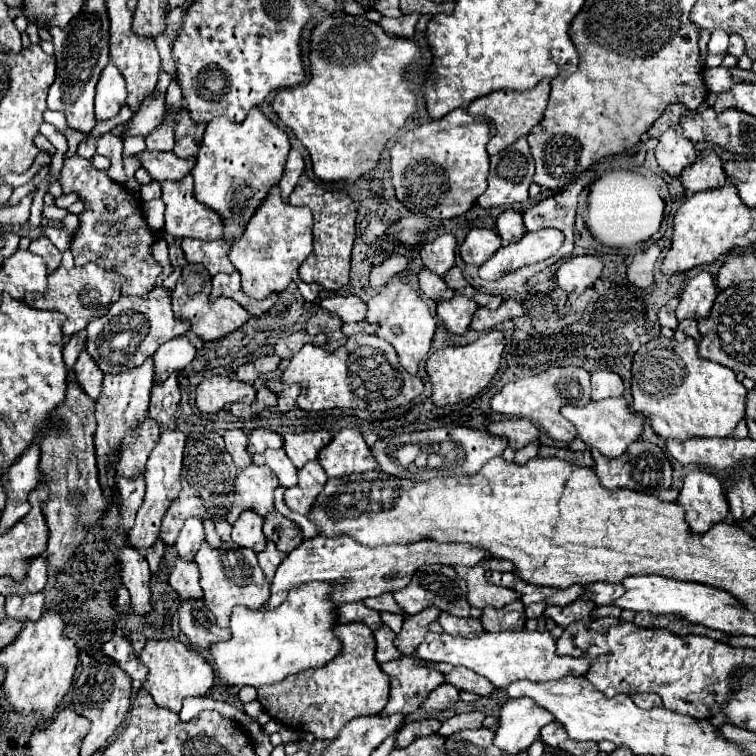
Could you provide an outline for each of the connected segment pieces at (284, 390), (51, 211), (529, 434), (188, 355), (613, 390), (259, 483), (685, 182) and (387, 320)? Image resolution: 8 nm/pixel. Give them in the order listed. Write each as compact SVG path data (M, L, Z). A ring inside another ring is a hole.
M266 381L266 387L278 395L278 405L272 407L274 413L286 413L286 411L294 409L296 399L300 395L298 385L284 385L280 381Z
M44 205L42 211L42 219L48 221L56 221L63 219L68 214L66 209L61 209L55 205Z
M506 419L500 423L492 423L488 427L488 431L494 435L508 437L510 447L514 451L520 451L528 443L538 443L538 437L540 437L538 427L528 419Z
M186 335L170 339L158 347L152 355L154 361L154 383L162 383L170 373L184 369L196 355L196 349Z
M612 371L592 373L592 399L602 401L608 397L620 397L624 393L624 381Z
M250 465L240 471L236 479L234 507L228 513L228 523L234 523L242 511L252 509L266 517L274 511L274 491L280 487L278 477L266 465Z
M704 151L694 165L682 171L680 181L682 181L682 187L686 189L686 195L722 187L726 183L726 175L724 175L720 157L714 151Z
M392 279L376 297L372 297L368 301L366 321L374 323L376 335L382 337L384 341L388 341L396 349L400 365L410 375L416 375L420 361L430 351L430 341L434 335L434 327L436 327L436 321L426 305L426 301L410 285L402 283L400 279Z

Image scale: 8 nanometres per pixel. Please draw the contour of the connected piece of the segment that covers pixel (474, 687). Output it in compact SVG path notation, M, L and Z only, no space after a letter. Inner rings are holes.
M424 663L426 667L432 667L436 671L442 671L446 677L446 683L454 685L460 691L476 693L480 697L488 697L496 691L496 687L482 675L466 669L466 667L450 667L448 663Z

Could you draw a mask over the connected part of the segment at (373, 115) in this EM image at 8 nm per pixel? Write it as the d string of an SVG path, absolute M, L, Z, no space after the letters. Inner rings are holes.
M338 13L324 19L312 29L308 59L310 79L292 89L278 91L272 101L272 109L276 111L278 119L294 131L296 139L308 149L318 179L322 179L324 183L356 183L364 173L376 169L386 143L402 129L406 119L416 113L416 93L408 83L404 69L412 65L414 59L420 59L420 49L412 39L390 39L378 27L378 23L372 23L364 17Z

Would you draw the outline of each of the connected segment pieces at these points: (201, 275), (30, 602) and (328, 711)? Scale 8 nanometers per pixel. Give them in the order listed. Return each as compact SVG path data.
M186 265L182 269L182 275L178 277L176 289L172 293L172 307L176 313L176 319L186 319L192 325L192 331L202 339L202 341L218 341L236 329L240 329L250 315L246 315L246 309L238 307L234 299L216 299L210 301L208 297L210 291L210 275L206 275L206 269L202 265Z
M34 593L26 597L6 597L6 615L20 621L38 621L44 611L44 595Z
M346 623L336 627L342 641L342 653L318 669L304 669L280 683L258 689L258 701L264 711L284 727L298 733L312 733L316 739L334 741L350 719L360 715L376 715L388 703L388 675L380 669L374 653L374 633L362 623Z

